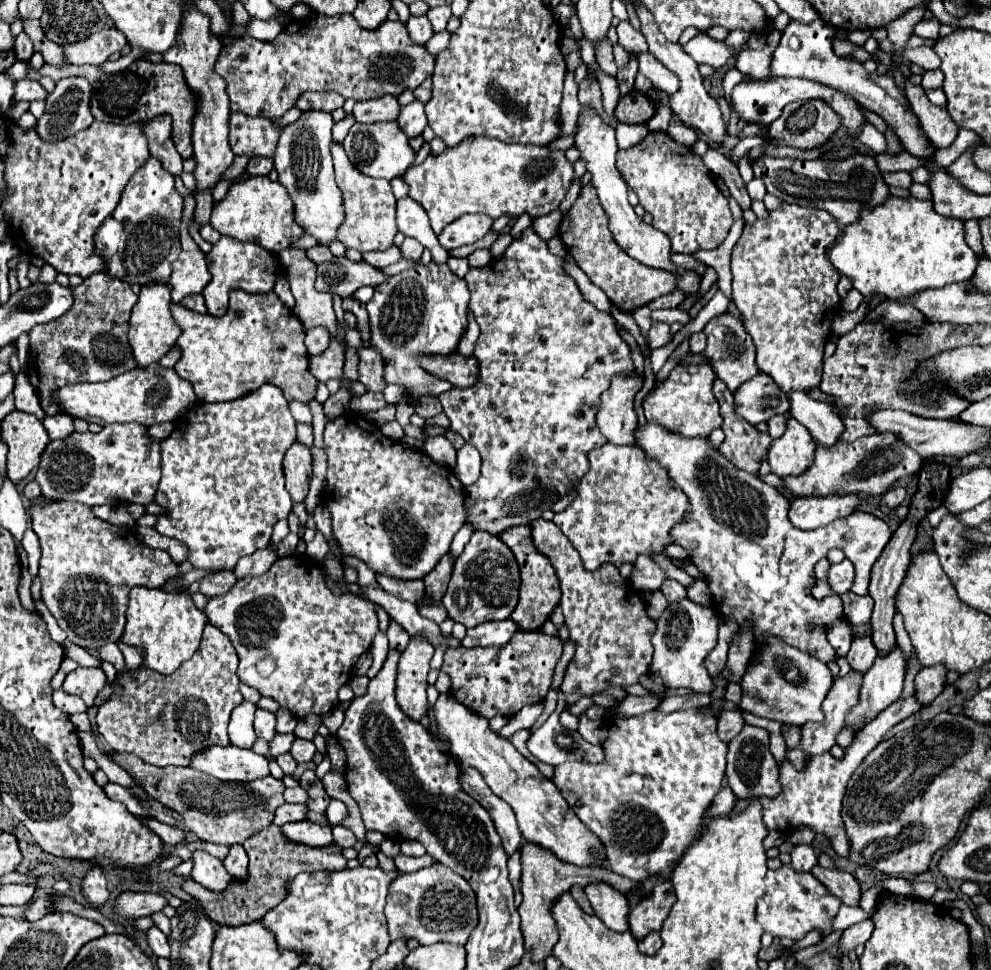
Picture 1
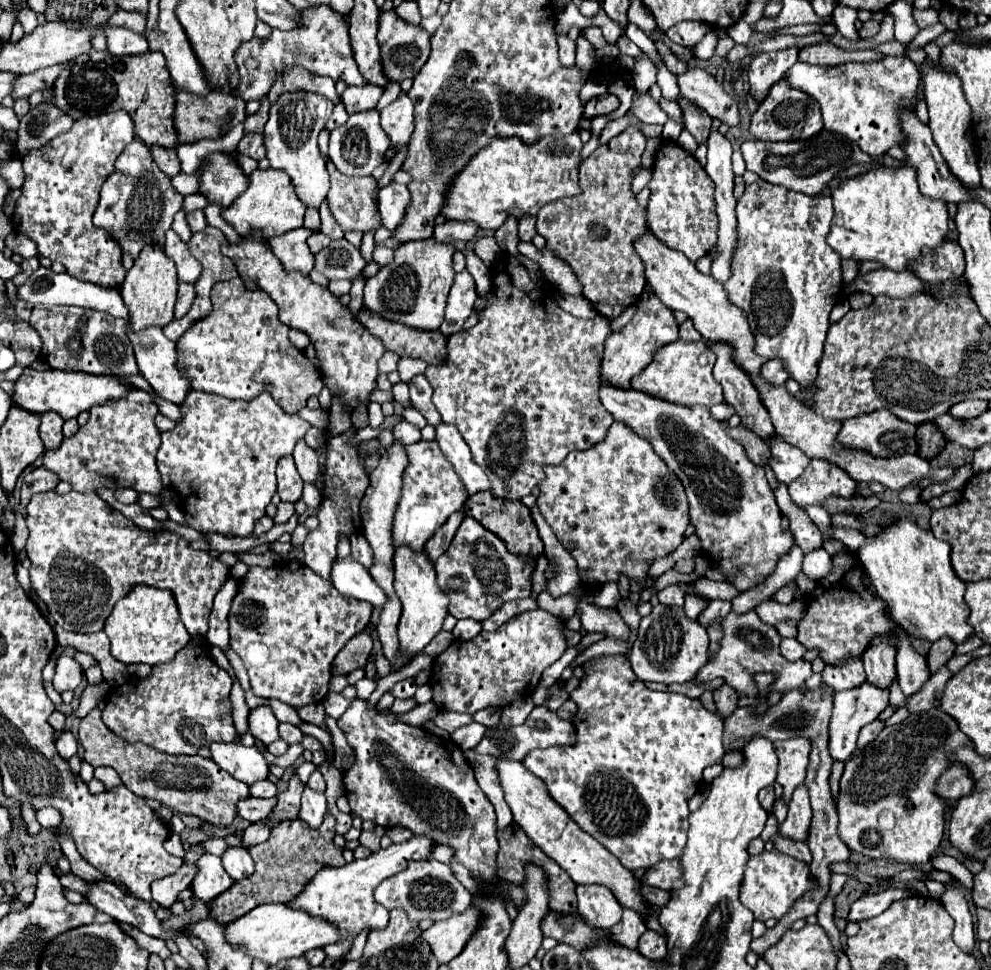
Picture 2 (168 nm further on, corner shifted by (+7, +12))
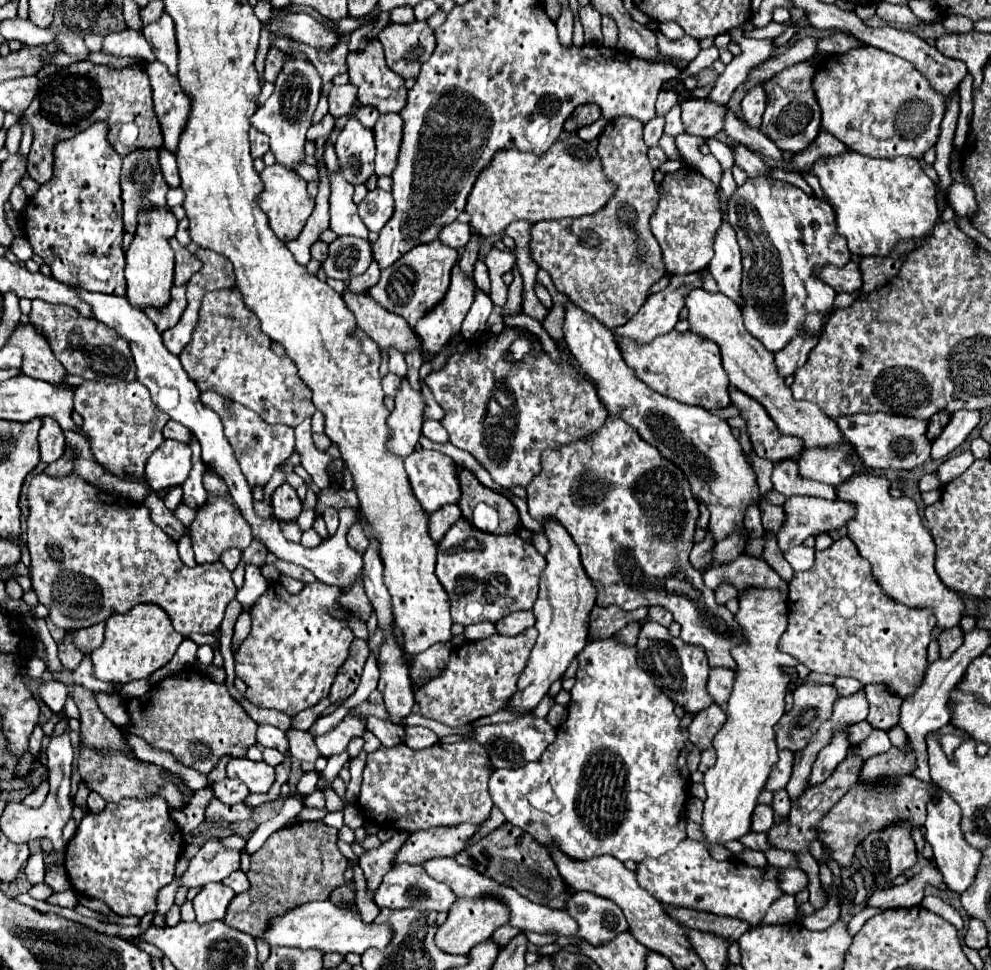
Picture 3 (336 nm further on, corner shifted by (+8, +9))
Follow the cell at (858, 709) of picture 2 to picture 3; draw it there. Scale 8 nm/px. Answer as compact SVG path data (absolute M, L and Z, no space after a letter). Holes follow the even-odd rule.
M846 728L836 732L834 738L830 740L830 744L820 750L820 754L816 758L816 764L812 764L812 782L810 782L810 786L822 784L834 772L834 768L846 758L846 750L848 750L846 732L848 732Z

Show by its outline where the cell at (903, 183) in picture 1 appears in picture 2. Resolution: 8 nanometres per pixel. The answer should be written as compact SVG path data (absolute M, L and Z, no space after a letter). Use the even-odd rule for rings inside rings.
M885 57L879 63L841 63L835 67L797 61L783 79L819 103L825 129L849 137L861 147L861 151L879 157L889 147L903 141L897 111L901 105L911 105L915 111L919 71L909 57Z

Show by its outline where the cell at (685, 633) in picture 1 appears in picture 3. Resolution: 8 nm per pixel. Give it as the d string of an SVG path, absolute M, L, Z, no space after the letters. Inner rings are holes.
M646 622L642 626L636 648L638 648L640 668L644 672L648 672L652 682L656 682L656 686L660 686L660 690L664 690L664 694L668 694L668 698L672 698L678 706L682 706L684 712L696 716L698 710L704 710L714 704L712 696L706 690L710 668L706 666L708 660L706 660L706 654L702 648L684 644L680 638L670 636L668 628L660 626L658 622Z

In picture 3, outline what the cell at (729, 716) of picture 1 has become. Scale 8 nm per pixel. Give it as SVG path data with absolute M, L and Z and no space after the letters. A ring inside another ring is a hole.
M712 668L708 678L708 692L712 694L716 704L726 704L732 692L734 672L728 668Z

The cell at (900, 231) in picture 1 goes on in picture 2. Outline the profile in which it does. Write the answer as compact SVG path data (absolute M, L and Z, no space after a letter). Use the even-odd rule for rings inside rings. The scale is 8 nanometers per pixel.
M903 165L901 169L889 169L879 167L873 171L867 171L863 175L857 175L849 179L847 183L839 185L833 193L833 207L835 217L831 223L831 231L827 235L827 243L841 255L841 259L855 259L859 263L863 261L879 261L887 269L909 269L913 261L923 257L925 247L933 247L933 251L945 243L949 233L949 213L945 201L935 201L925 195L921 195L917 187L917 177L913 167Z

